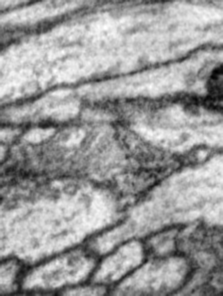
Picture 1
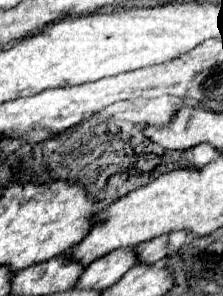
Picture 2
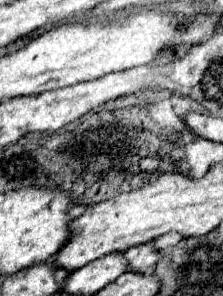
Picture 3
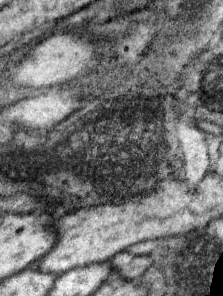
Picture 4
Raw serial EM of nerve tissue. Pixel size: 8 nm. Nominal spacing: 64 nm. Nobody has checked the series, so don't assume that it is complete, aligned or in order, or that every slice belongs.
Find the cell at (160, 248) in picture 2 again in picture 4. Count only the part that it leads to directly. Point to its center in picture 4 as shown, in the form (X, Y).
(127, 266)

